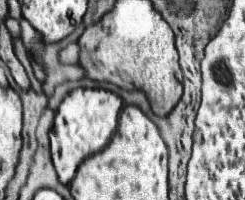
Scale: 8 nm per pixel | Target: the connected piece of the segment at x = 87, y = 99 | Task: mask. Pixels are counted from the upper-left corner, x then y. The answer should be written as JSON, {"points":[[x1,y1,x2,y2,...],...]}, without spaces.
{"points":[[76,88,62,100,54,116,54,126,50,130,50,146,52,146,54,168,64,184,70,184,70,180,76,174,76,168,90,154,102,150,106,142,110,142,118,124,120,108,122,108,122,100,114,92,98,90,98,88]]}

